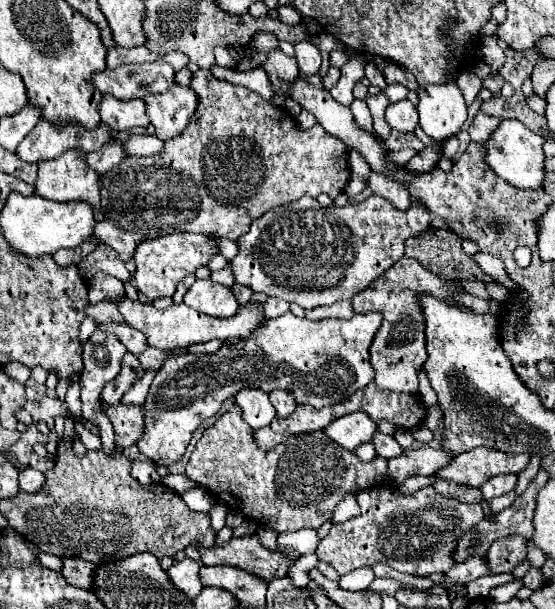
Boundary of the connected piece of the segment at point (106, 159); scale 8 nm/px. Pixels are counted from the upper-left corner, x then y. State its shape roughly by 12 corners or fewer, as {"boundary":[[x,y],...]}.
{"boundary":[[108,142],[90,152],[90,168],[106,174],[126,158],[124,142]]}

